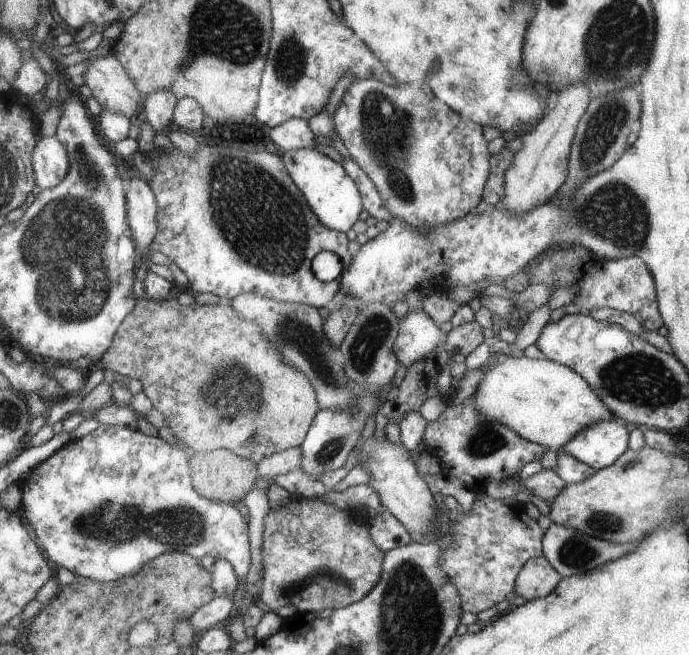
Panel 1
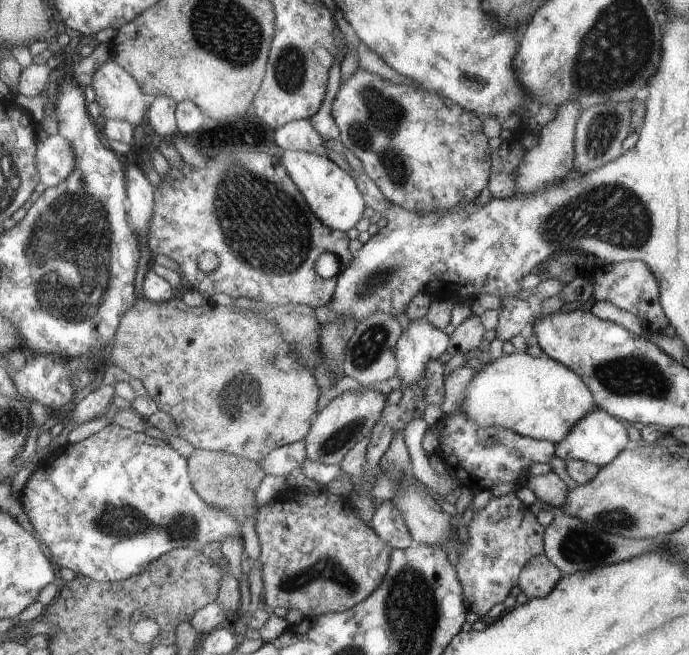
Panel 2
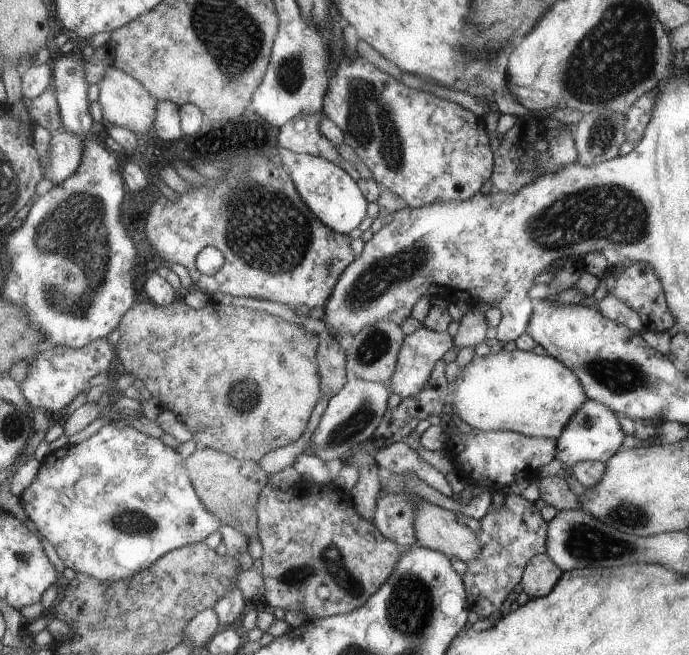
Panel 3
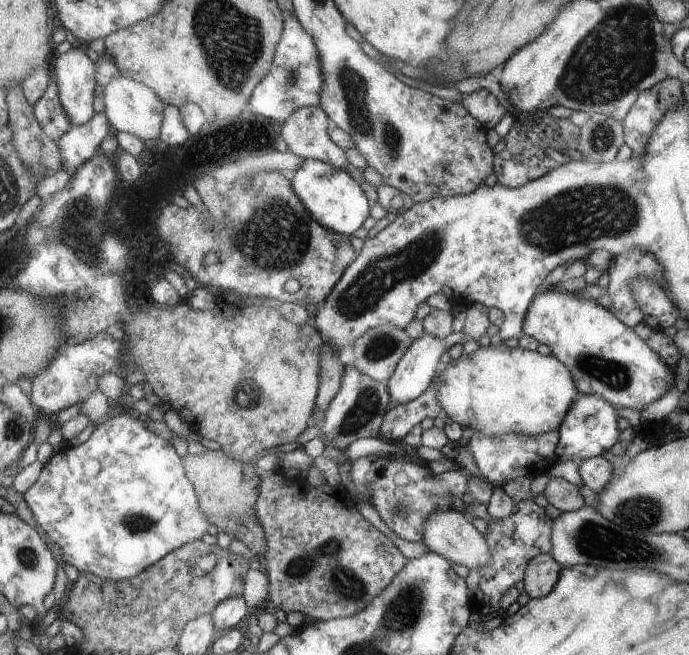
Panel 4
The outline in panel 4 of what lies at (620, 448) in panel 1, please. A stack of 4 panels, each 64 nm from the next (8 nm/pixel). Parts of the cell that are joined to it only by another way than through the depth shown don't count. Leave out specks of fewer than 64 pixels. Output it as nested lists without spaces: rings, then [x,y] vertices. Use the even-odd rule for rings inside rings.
[[[579,394],[573,408],[565,416],[561,428],[561,446],[557,448],[561,462],[585,462],[591,458],[607,456],[609,450],[619,442],[619,416],[615,406],[601,394]]]

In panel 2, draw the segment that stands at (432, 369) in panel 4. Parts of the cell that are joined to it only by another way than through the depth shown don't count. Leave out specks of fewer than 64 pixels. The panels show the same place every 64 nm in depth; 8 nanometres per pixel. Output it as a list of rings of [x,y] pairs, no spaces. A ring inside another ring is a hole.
[[[413,320],[397,344],[399,378],[403,380],[401,392],[415,388],[429,368],[429,362],[437,360],[451,348],[451,336],[429,320]]]

